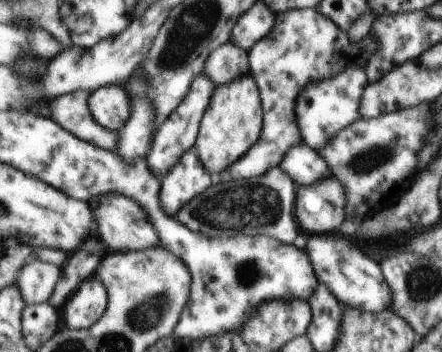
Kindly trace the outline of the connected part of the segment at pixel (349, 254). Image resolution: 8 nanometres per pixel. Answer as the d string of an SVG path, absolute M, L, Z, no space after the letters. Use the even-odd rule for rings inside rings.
M312 235L307 239L307 257L315 271L318 283L325 283L327 289L341 301L344 307L381 313L391 309L391 291L383 281L379 263L370 259L367 253L339 235ZM389 307L389 309L387 309Z

